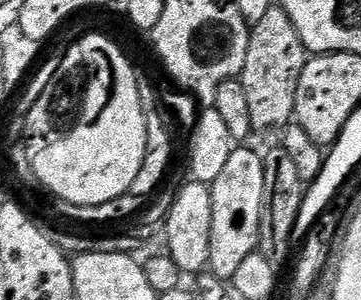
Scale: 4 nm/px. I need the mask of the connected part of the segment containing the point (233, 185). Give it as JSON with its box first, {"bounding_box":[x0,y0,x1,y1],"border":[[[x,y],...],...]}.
{"bounding_box":[208,145,263,281],"border":[[[249,145],[234,146],[227,165],[215,177],[211,193],[211,253],[208,270],[215,278],[232,281],[239,265],[258,250],[261,241],[263,217],[263,169],[262,152],[252,151]]]}

